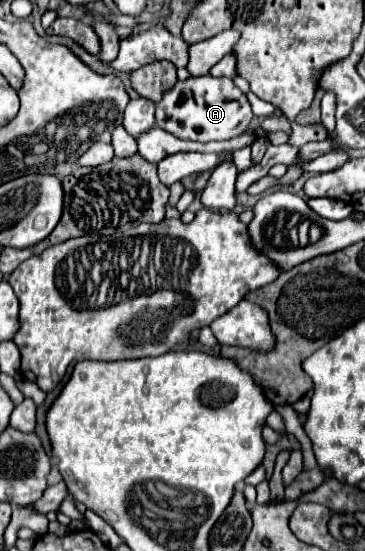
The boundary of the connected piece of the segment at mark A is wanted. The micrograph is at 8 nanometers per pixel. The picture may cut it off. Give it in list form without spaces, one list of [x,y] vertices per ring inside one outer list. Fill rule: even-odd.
[[[203,75],[189,77],[187,81],[177,79],[171,89],[163,91],[161,101],[155,103],[155,123],[167,133],[187,141],[209,143],[237,137],[249,129],[251,119],[253,111],[245,93],[241,93],[233,85],[233,81],[225,77],[217,79],[211,75]]]

